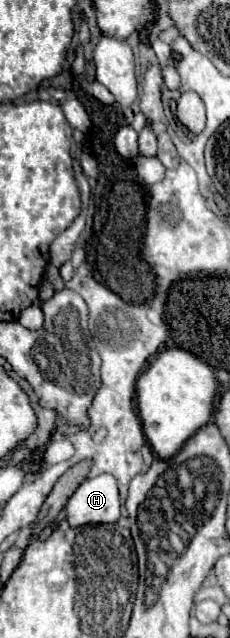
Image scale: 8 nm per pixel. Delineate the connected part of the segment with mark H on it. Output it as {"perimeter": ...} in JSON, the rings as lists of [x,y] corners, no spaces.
{"perimeter":[[[108,473],[86,479],[70,497],[66,519],[72,527],[86,523],[116,523],[120,519],[116,479]]]}

